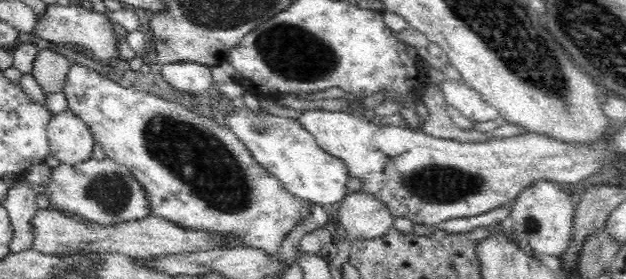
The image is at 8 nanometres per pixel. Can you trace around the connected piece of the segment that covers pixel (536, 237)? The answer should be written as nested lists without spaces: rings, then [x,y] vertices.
[[[544,180],[535,181],[534,184],[520,192],[512,205],[511,216],[514,220],[515,239],[524,248],[528,245],[533,252],[562,255],[572,241],[574,215],[574,205],[568,194],[560,189],[558,183]]]

